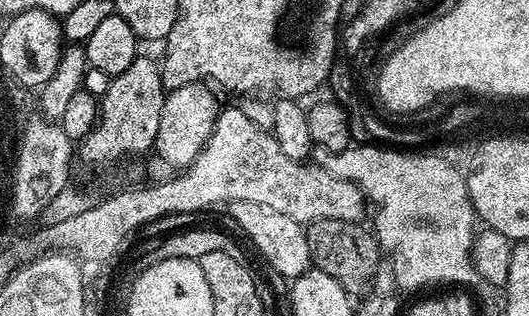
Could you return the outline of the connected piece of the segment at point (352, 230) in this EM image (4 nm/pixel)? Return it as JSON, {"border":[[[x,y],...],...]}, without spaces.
{"border":[[[318,220],[306,226],[312,266],[326,272],[326,276],[334,276],[349,296],[357,296],[371,284],[382,259],[382,251],[375,237],[369,231],[367,234],[362,227],[342,220]]]}

